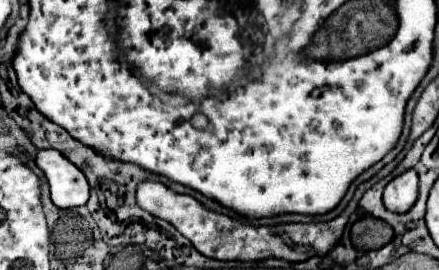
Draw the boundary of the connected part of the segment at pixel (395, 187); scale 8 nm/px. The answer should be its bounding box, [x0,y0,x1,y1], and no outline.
[384,170,418,214]

